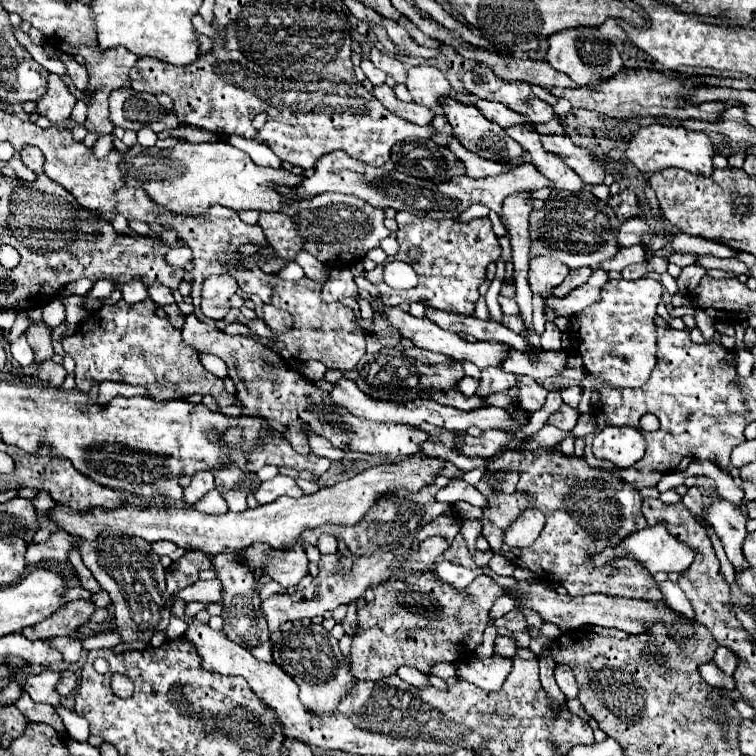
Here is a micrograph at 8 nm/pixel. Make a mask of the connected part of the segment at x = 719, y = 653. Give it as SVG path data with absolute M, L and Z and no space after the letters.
M717 648L713 662L717 664L719 670L723 670L725 674L733 674L737 668L737 656L733 656L733 652L729 652L729 648Z

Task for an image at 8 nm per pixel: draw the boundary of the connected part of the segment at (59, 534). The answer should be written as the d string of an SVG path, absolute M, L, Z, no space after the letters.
M55 530L49 540L45 542L29 542L27 544L27 554L25 560L31 564L37 564L41 560L67 560L69 550L77 546L77 540L67 534L65 530Z

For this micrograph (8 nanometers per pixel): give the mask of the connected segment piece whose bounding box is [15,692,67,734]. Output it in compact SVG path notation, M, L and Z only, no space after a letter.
M23 692L23 696L15 702L15 706L17 706L17 710L19 710L27 720L31 720L31 722L45 722L45 724L53 726L55 730L63 730L63 732L67 734L67 730L65 730L65 726L63 726L63 720L57 716L57 712L53 710L53 706L33 702L27 692Z

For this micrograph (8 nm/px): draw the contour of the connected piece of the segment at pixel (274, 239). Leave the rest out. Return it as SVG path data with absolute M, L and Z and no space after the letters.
M317 194L313 198L303 198L283 208L283 212L259 212L257 224L263 228L267 244L279 258L293 262L295 254L305 250L333 268L355 264L389 236L383 224L383 210L353 194Z

